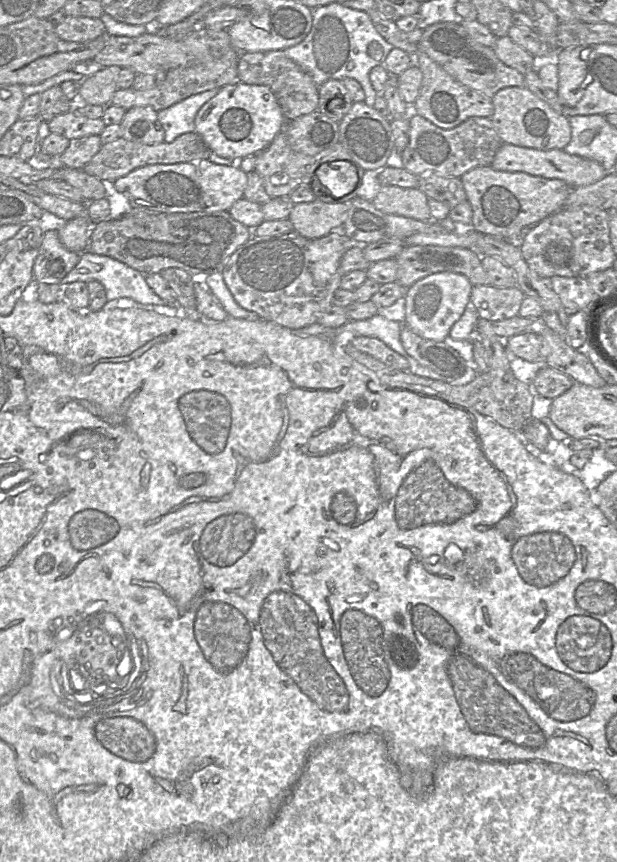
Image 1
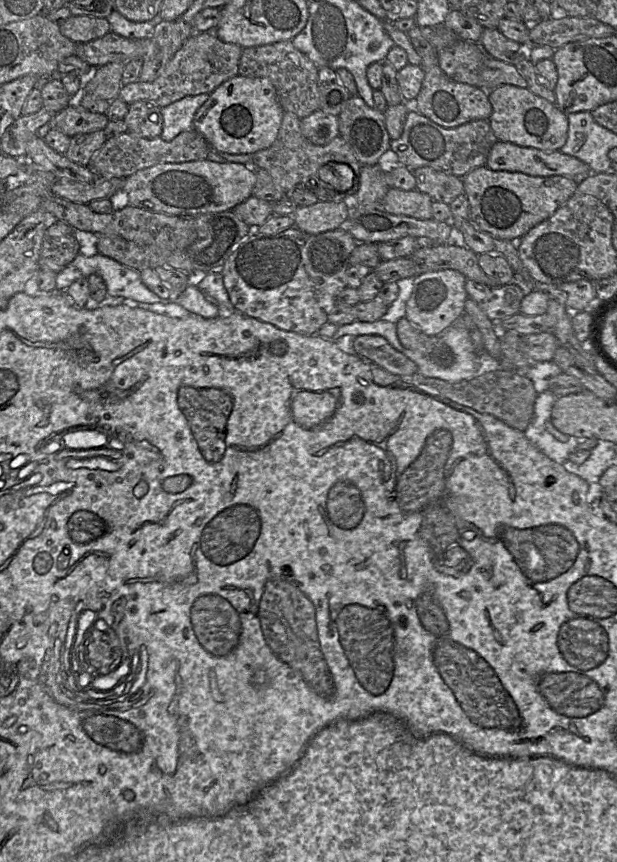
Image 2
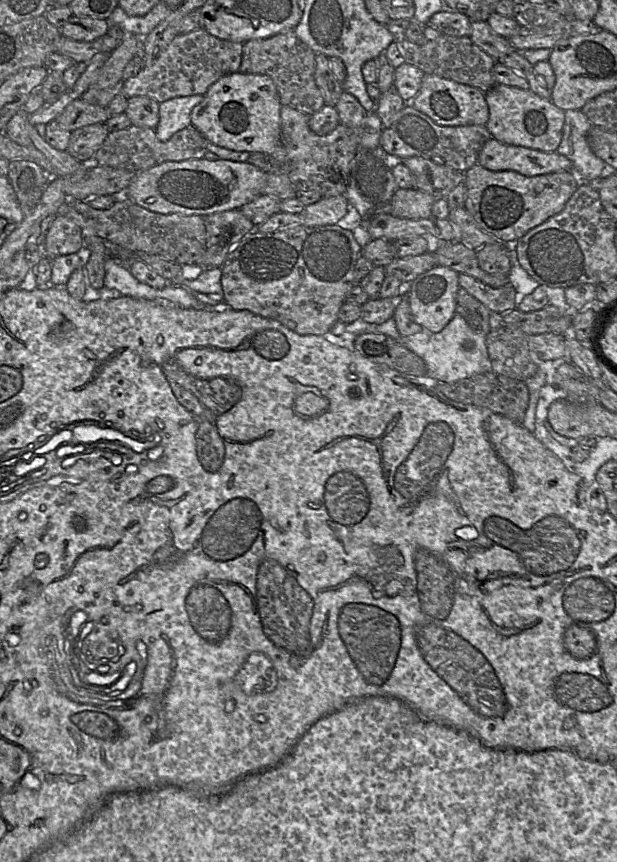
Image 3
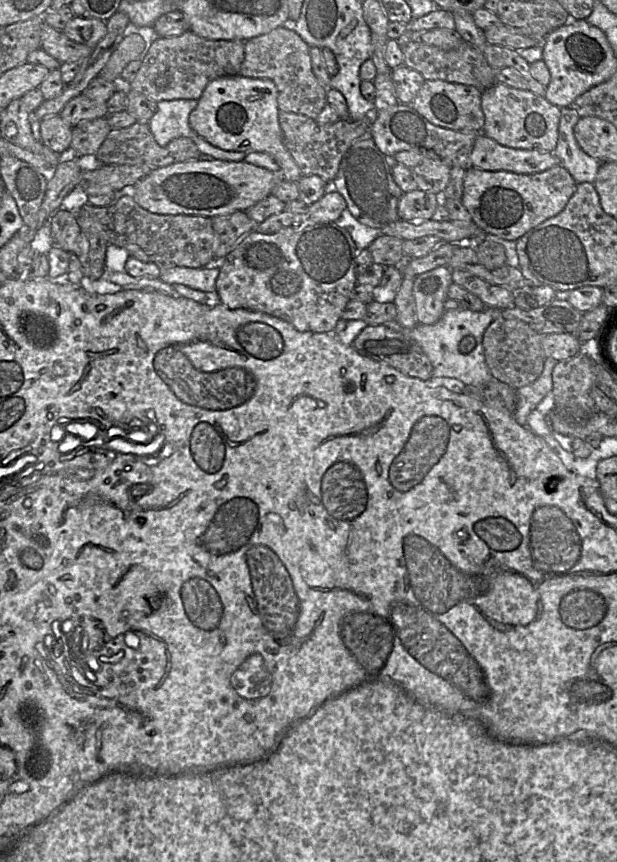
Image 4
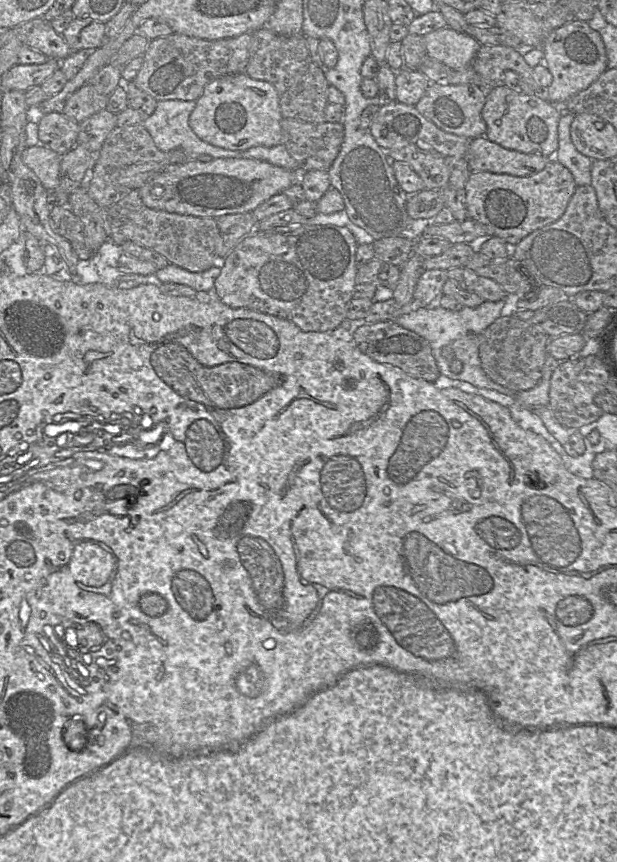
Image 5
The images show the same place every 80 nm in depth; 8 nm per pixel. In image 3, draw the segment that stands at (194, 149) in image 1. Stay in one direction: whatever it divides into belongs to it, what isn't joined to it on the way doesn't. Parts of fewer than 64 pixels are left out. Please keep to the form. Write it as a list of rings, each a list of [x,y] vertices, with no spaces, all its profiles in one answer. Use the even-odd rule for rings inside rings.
[[[130,125],[130,127],[109,132],[102,146],[94,155],[92,166],[107,166],[130,172],[142,172],[167,161],[184,161],[204,158],[207,139],[192,125],[176,132],[168,141],[160,141],[154,129]]]

